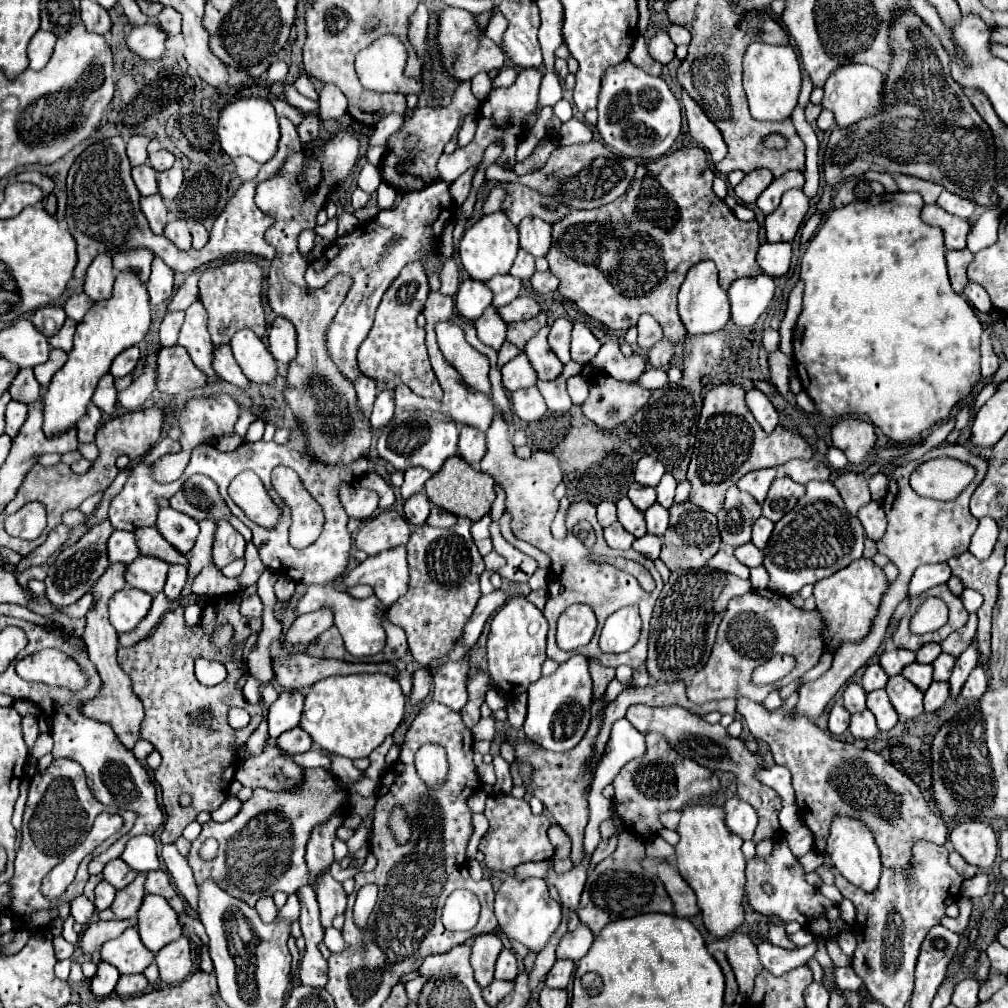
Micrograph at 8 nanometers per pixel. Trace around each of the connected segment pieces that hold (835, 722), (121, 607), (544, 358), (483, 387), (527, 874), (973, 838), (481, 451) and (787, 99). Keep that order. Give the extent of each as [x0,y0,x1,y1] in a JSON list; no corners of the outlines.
[[829,704,851,736],[109,586,153,632],[523,325,563,380],[435,322,491,398],[515,858,553,880],[949,822,997,868],[459,426,485,464],[743,42,801,120]]

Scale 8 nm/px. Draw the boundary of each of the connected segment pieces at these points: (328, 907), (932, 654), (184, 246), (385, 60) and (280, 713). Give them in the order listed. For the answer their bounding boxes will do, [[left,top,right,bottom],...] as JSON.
[[313,872,347,928],[917,642,941,664],[165,220,191,250],[355,34,421,92],[267,692,303,738]]

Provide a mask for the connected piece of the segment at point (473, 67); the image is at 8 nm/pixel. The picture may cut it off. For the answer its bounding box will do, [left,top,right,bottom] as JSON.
[437,8,505,80]

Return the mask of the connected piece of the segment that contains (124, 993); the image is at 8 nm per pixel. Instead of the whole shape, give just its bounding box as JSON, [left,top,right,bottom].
[115,974,147,998]

